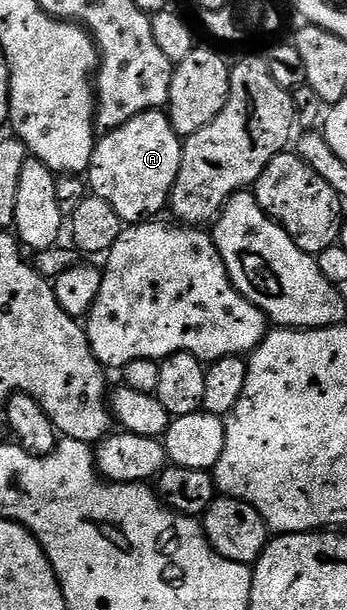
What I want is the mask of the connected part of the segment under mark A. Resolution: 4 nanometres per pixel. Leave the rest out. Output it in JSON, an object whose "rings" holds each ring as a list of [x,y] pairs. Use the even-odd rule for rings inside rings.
{"rings":[[[162,110],[146,111],[133,121],[125,121],[117,129],[100,134],[98,136],[91,163],[85,172],[86,182],[89,184],[89,191],[94,198],[107,202],[117,213],[117,217],[123,219],[124,224],[134,225],[144,221],[151,221],[156,218],[159,210],[168,206],[171,190],[177,181],[177,173],[181,169],[181,157],[183,156],[183,139],[176,133]]]}

